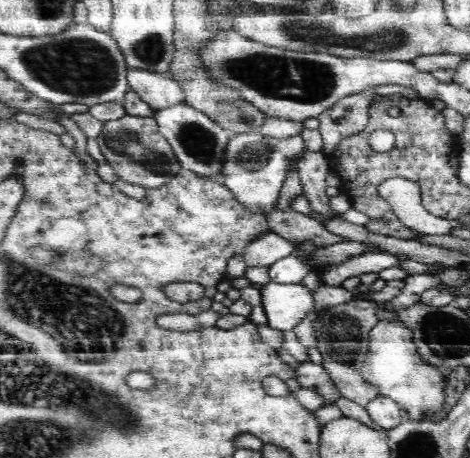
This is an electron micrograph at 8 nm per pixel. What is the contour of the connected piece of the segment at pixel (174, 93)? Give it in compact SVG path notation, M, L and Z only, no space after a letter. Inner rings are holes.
M129 67L127 72L129 89L136 91L142 101L150 104L154 110L175 106L184 102L183 88L169 73L154 73Z

